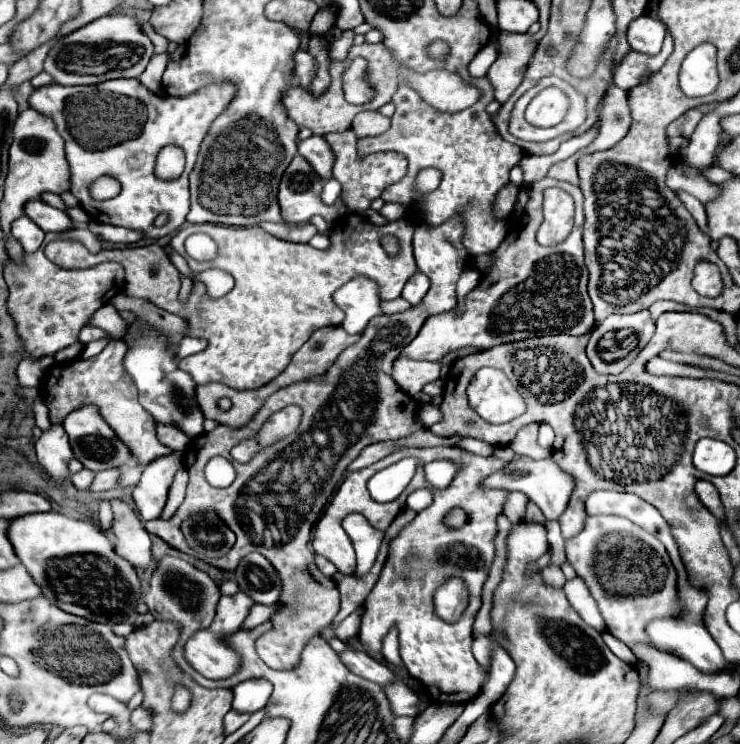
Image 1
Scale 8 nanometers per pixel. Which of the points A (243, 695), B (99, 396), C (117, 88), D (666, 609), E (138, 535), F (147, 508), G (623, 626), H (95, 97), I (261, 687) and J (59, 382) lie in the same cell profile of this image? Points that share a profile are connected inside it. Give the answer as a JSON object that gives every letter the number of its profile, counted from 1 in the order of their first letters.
{"A":1,"B":2,"C":3,"D":4,"E":5,"F":6,"G":4,"H":3,"I":1,"J":2}

